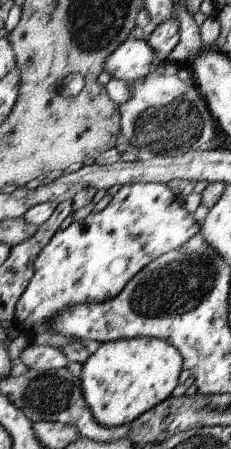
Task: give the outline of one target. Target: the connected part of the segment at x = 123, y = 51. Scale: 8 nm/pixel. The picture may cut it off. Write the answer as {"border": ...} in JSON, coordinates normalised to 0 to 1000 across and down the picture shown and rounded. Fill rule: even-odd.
{"border":[[[567,78],[463,125],[446,158],[567,187],[580,178],[632,171],[693,136],[697,127],[628,87]]]}

